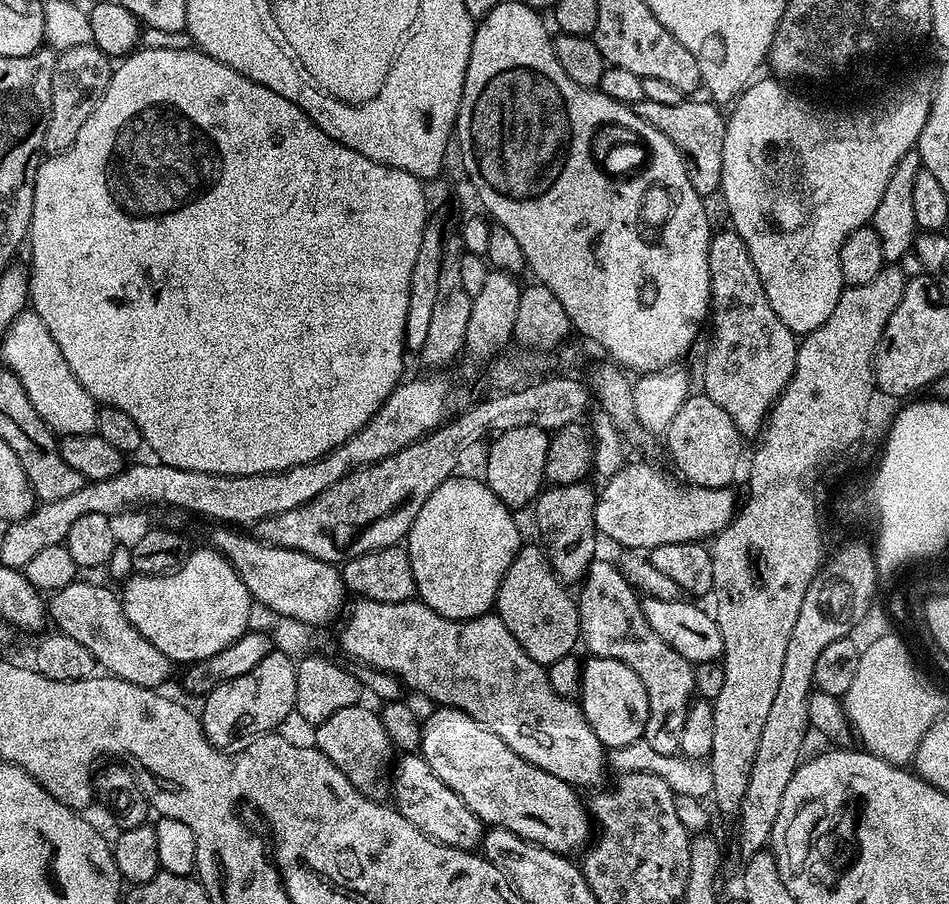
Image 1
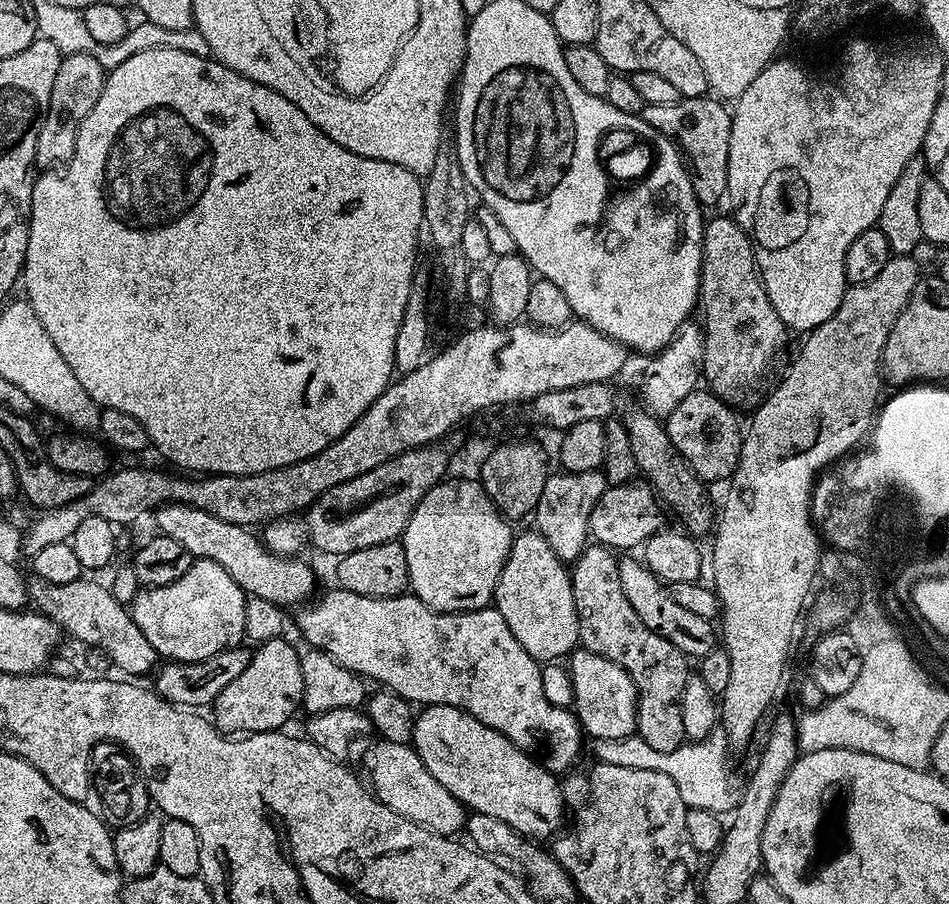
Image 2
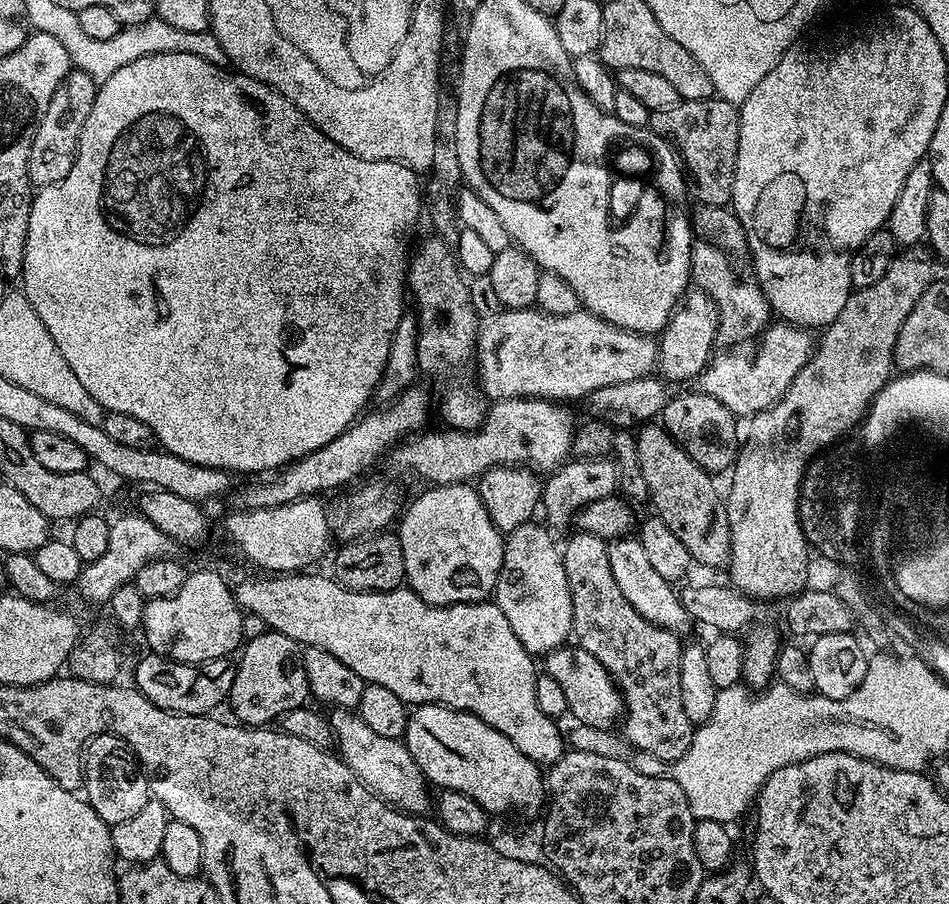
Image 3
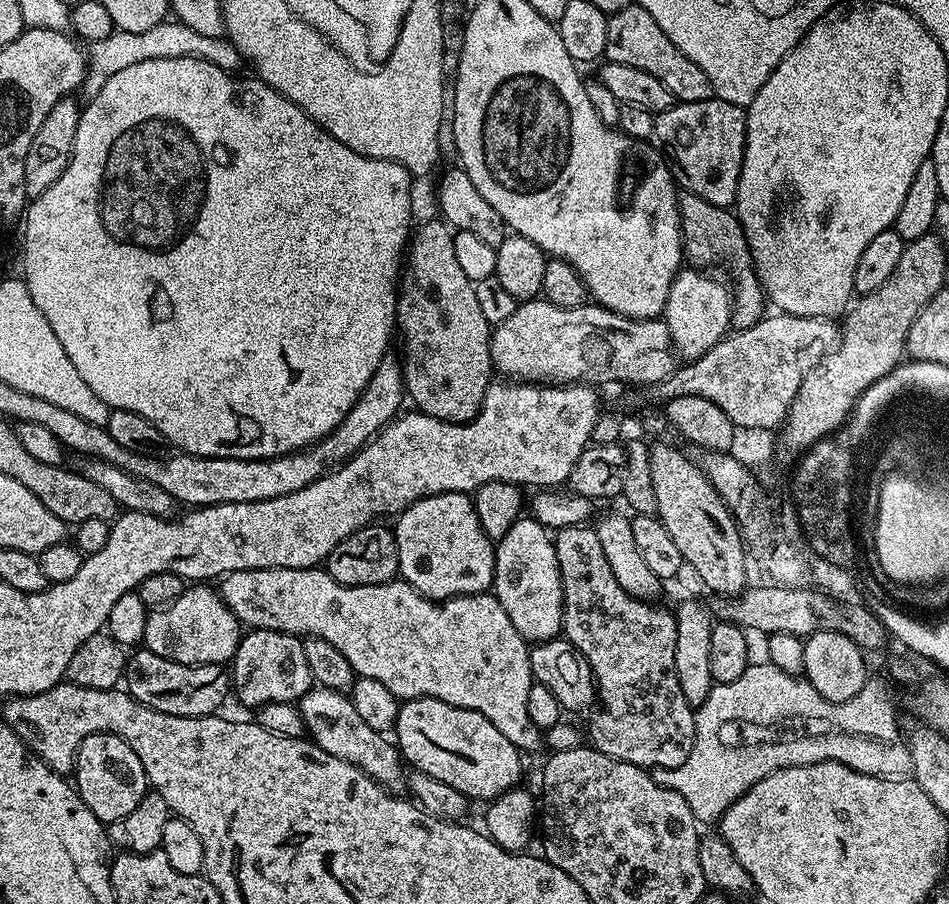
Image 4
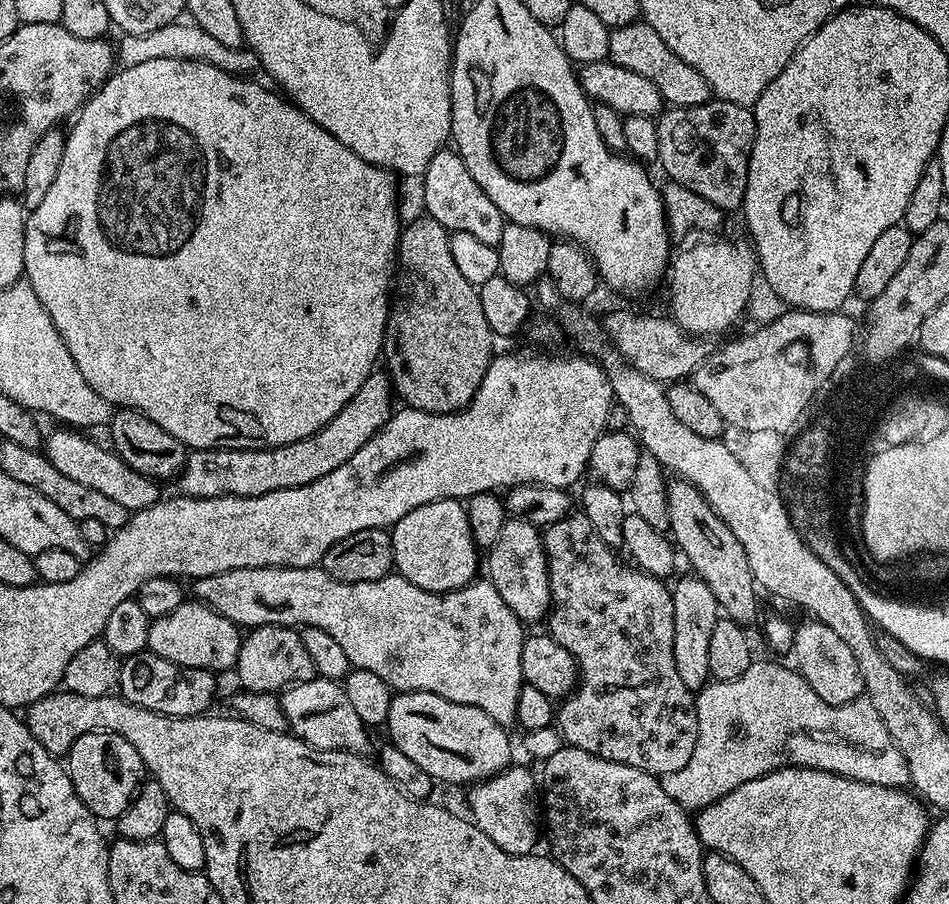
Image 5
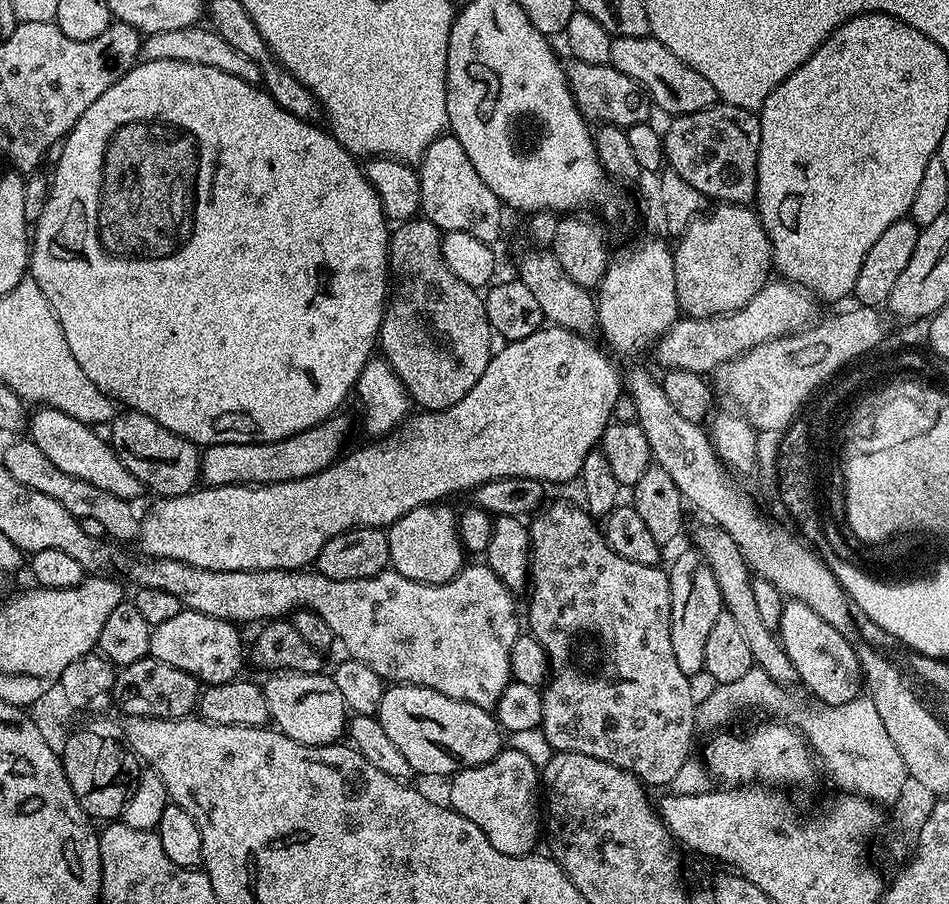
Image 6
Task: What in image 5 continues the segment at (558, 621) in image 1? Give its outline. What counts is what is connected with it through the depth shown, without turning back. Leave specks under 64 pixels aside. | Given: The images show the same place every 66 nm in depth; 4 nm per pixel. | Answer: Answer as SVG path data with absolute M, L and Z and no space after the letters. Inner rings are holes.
M509 518L502 526L502 538L486 552L487 579L492 581L494 590L502 594L502 602L514 610L514 614L525 625L531 626L535 620L543 621L552 606L548 563L544 553L544 537L541 529L530 522Z

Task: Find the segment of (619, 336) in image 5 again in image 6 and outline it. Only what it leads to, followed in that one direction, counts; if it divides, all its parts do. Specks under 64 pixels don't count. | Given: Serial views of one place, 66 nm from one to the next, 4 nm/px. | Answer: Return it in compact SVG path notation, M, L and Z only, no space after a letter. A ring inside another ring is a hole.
M776 278L765 284L762 290L758 290L758 294L754 294L754 298L750 298L750 302L746 302L746 306L738 310L701 320L675 320L670 330L666 330L654 345L656 360L664 370L677 368L711 374L718 366L722 366L722 362L730 362L754 350L754 346L760 346L762 342L813 327L821 315L819 306L817 297L813 296L809 288L793 284L791 280Z

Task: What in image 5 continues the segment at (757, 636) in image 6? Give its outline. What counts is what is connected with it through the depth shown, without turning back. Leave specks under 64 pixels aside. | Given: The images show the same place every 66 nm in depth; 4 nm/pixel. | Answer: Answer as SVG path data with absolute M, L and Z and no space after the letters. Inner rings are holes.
M679 478L673 479L668 486L668 528L683 559L685 556L692 563L691 571L706 582L706 586L710 586L710 594L714 594L721 613L741 626L754 623L758 585L752 577L750 562L746 562L742 542L738 542L730 526L714 514L702 493L690 482Z

